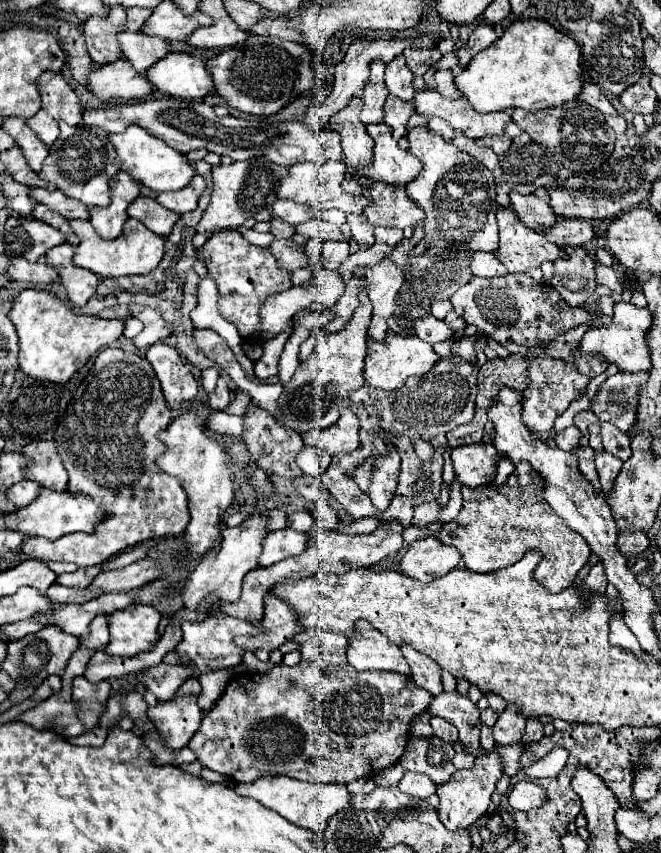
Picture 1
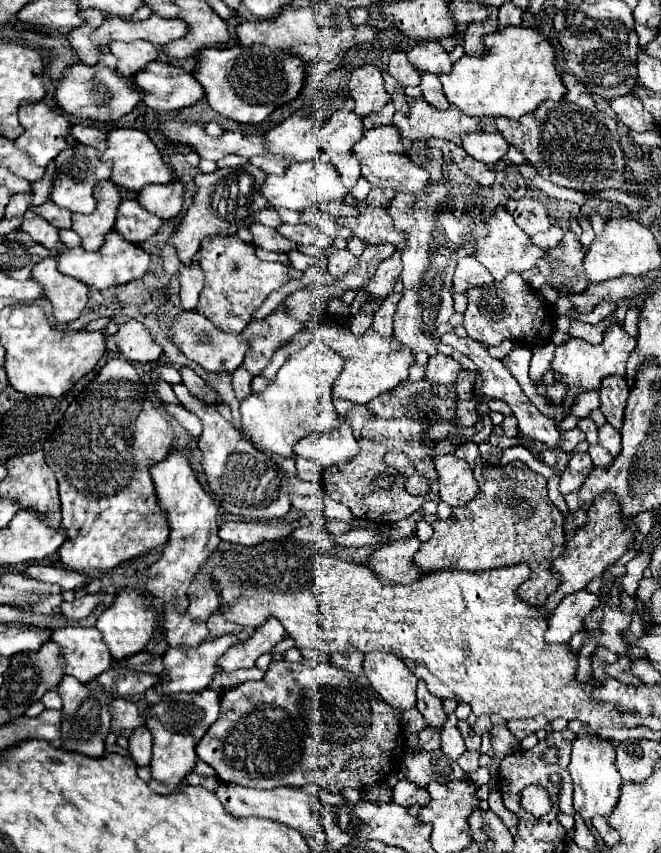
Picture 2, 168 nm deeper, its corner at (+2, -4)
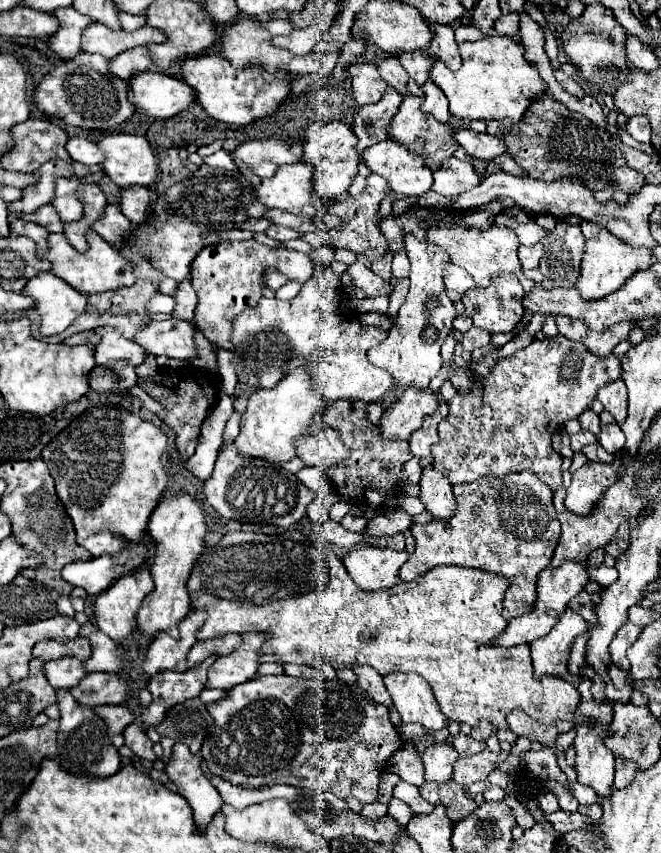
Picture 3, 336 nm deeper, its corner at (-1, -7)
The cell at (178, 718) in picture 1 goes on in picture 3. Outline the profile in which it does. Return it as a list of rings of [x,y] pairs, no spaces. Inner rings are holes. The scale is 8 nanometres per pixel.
[[[185,743],[173,745],[173,759],[165,767],[169,779],[177,785],[179,795],[187,799],[193,809],[193,821],[203,831],[219,813],[223,799],[201,771],[201,757],[193,755]]]

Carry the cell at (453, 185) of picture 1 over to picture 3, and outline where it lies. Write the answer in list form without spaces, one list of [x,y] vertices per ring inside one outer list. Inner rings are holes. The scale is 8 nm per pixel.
[[[413,235],[405,237],[405,247],[409,255],[411,287],[407,293],[407,301],[401,305],[397,317],[393,319],[393,327],[389,329],[387,339],[369,349],[367,359],[371,365],[385,369],[393,377],[391,395],[393,401],[397,401],[403,393],[403,387],[427,387],[429,381],[439,373],[443,361],[441,361],[441,345],[447,339],[449,331],[453,329],[455,319],[455,307],[453,301],[449,301],[441,277],[443,265],[449,263],[443,249],[437,249],[437,245],[429,245],[427,241],[417,241]]]

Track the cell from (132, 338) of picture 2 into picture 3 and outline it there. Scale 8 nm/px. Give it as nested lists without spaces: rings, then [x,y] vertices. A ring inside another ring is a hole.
[[[97,329],[101,341],[95,345],[95,367],[105,367],[111,361],[129,361],[139,365],[145,357],[145,351],[135,343],[119,335],[117,329]]]

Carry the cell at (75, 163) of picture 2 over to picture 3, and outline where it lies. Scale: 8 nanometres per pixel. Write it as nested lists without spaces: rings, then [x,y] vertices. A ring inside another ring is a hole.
[[[101,173],[87,175],[83,179],[61,179],[61,183],[55,183],[55,199],[51,205],[57,209],[61,221],[79,221],[81,219],[81,203],[77,201],[77,187],[79,183],[99,183],[103,179]]]

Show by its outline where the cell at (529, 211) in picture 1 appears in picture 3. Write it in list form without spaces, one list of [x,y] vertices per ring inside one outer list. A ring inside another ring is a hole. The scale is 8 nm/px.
[[[525,215],[525,219],[521,219],[521,221],[517,223],[515,233],[517,233],[517,239],[519,239],[521,245],[529,245],[529,247],[531,247],[531,245],[535,245],[535,243],[539,243],[539,241],[543,239],[545,229],[539,227],[531,217]]]

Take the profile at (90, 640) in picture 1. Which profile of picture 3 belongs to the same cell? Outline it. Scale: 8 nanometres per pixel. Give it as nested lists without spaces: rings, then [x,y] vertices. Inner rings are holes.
[[[63,657],[57,661],[47,661],[43,665],[45,677],[53,689],[71,689],[77,687],[81,677],[87,675],[83,663],[77,657]]]

